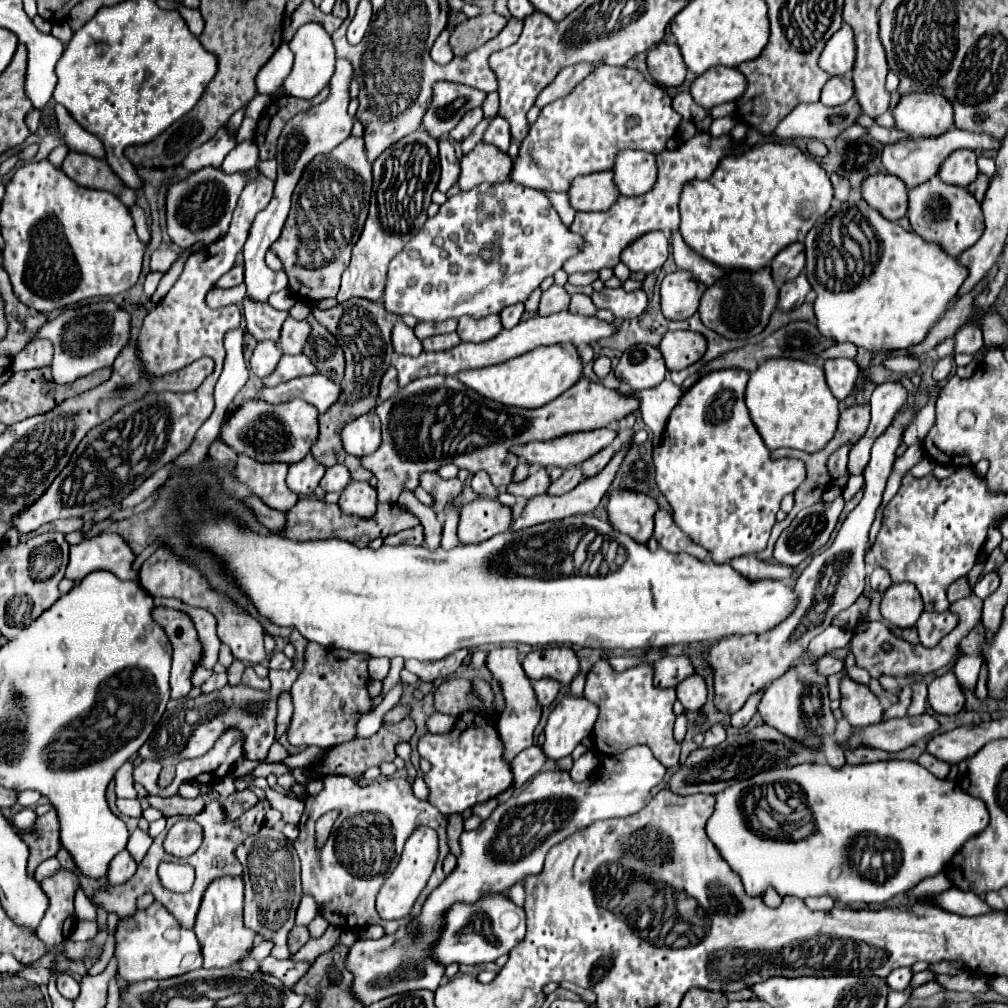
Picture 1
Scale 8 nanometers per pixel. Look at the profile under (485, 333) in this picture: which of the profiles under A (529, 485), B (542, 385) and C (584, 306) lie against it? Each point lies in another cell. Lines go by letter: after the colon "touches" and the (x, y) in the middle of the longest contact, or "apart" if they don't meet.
A: apart
B: apart
C: apart

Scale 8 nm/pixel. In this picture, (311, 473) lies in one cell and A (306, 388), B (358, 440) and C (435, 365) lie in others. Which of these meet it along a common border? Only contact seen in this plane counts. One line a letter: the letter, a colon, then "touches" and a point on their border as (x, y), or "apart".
A: apart
B: apart
C: apart

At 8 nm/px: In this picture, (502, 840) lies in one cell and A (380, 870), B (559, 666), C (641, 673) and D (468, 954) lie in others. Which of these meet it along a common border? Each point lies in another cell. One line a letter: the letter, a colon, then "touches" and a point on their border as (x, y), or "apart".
A: touches (419, 910)
B: apart
C: touches (640, 744)
D: touches (444, 924)

